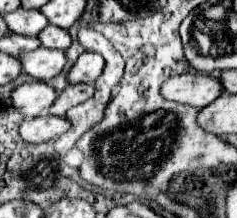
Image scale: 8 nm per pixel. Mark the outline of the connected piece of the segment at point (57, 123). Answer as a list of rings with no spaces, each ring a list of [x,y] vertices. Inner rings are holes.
[[[46,113],[34,119],[24,119],[18,127],[18,133],[26,143],[46,143],[46,141],[54,141],[68,127],[70,123],[64,117],[54,117]]]

